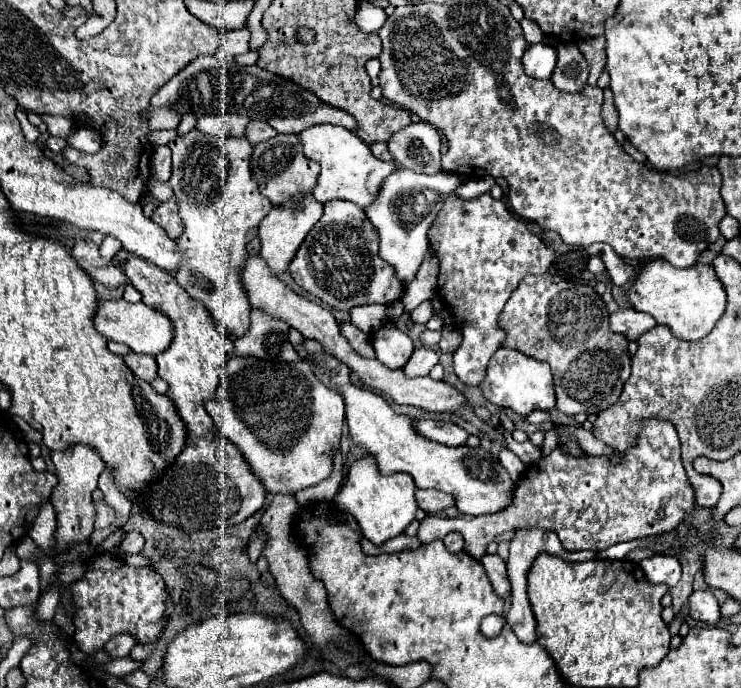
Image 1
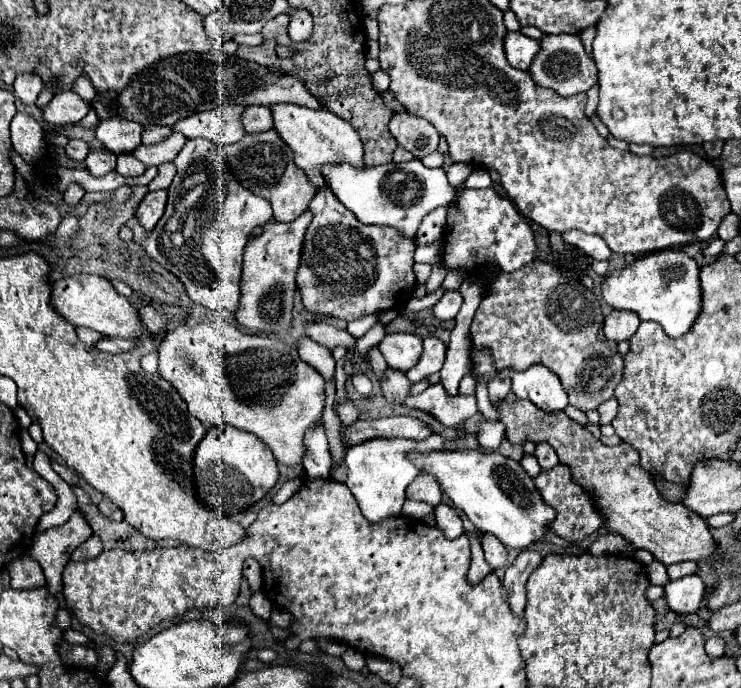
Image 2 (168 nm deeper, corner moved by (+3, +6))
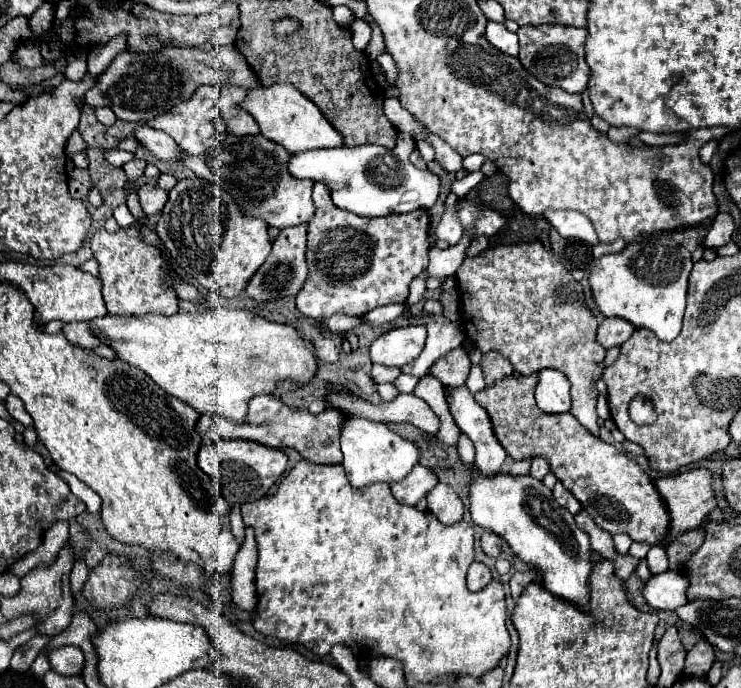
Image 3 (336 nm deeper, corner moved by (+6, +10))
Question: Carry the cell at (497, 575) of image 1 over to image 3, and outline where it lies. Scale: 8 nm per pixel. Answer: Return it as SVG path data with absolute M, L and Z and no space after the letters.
M485 532L481 536L481 548L487 556L499 556L501 554L501 538L495 532Z

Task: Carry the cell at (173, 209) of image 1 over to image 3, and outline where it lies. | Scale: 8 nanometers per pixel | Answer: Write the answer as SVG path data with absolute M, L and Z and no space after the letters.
M151 184L137 188L137 196L139 196L139 204L147 216L159 214L161 208L165 206L165 200L167 200L167 192L163 188L151 186Z

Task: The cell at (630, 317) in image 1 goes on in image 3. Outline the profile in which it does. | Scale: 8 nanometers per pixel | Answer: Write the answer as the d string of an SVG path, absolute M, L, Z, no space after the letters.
M605 318L597 328L597 342L603 348L621 346L633 334L633 324L621 318Z

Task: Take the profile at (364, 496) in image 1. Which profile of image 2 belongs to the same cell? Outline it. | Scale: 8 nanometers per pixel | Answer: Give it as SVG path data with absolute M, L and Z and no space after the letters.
M436 434L428 436L426 440L406 440L406 438L372 438L364 444L356 444L346 450L346 468L348 468L348 480L346 486L354 494L362 514L370 522L382 522L386 516L398 516L402 510L402 504L406 500L406 488L408 484L420 474L420 468L408 458L410 452L420 450L440 450L444 446L444 440Z

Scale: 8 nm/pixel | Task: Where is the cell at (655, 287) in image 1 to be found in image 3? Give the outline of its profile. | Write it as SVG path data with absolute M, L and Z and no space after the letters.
M655 234L627 244L619 254L607 254L597 260L591 268L589 284L597 308L605 316L625 318L635 328L649 328L659 340L671 342L681 330L691 266L691 254L681 244L665 234Z

